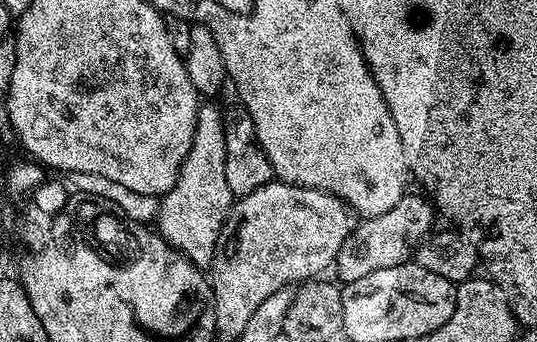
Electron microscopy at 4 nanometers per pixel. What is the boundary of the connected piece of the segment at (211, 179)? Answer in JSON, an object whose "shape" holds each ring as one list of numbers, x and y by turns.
{"shape":[[216,102,201,103,190,154,186,154,186,162,182,162,172,189,159,197,154,221,155,227,160,227,161,238,170,247,177,248,184,260,193,260,201,266,211,265,216,257,216,243,234,203,230,186,226,186,224,117,221,105,212,103]]}

